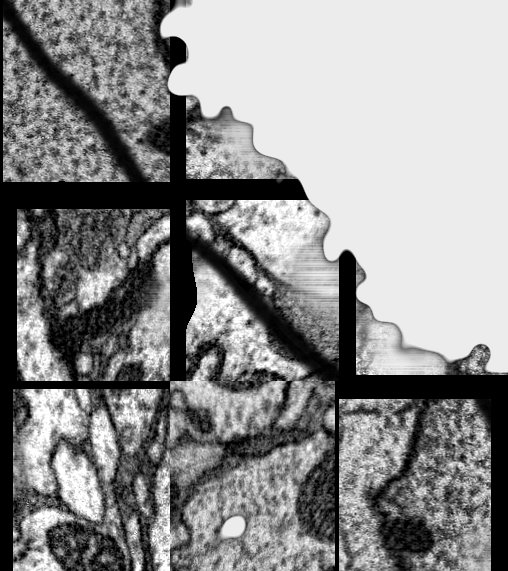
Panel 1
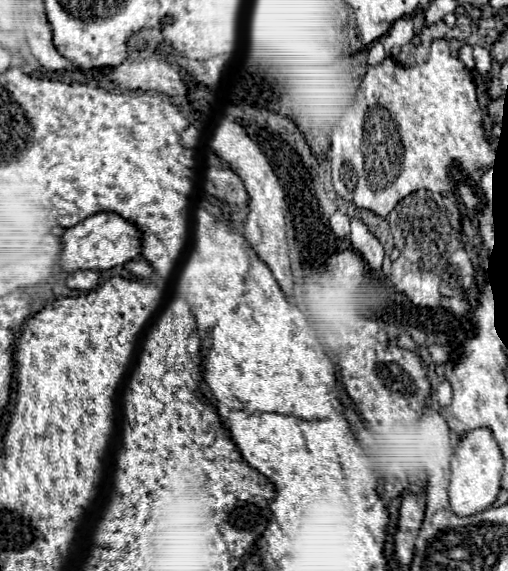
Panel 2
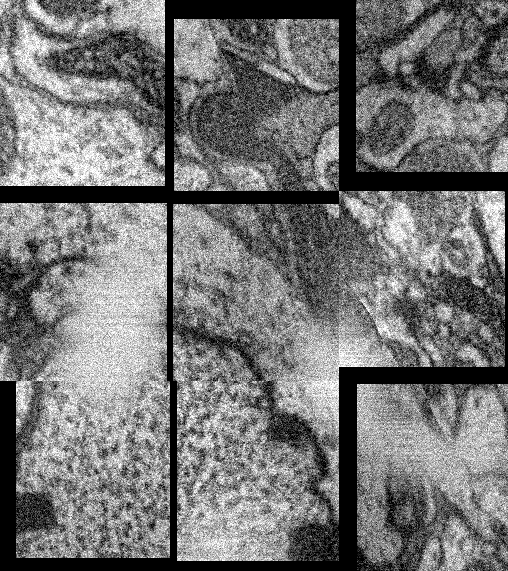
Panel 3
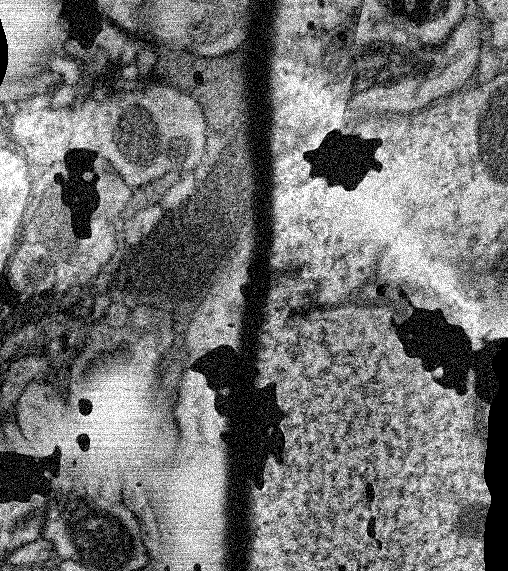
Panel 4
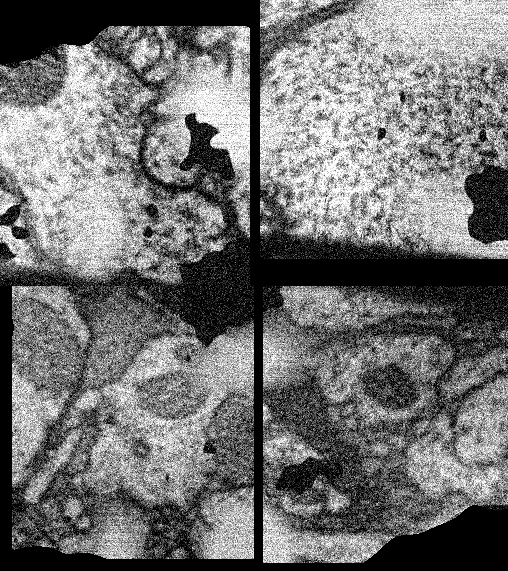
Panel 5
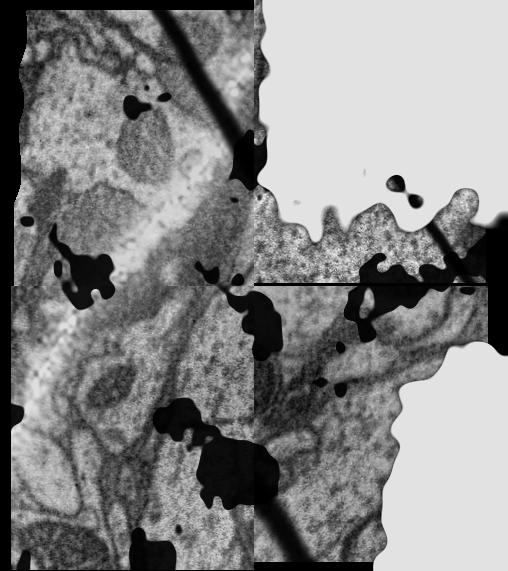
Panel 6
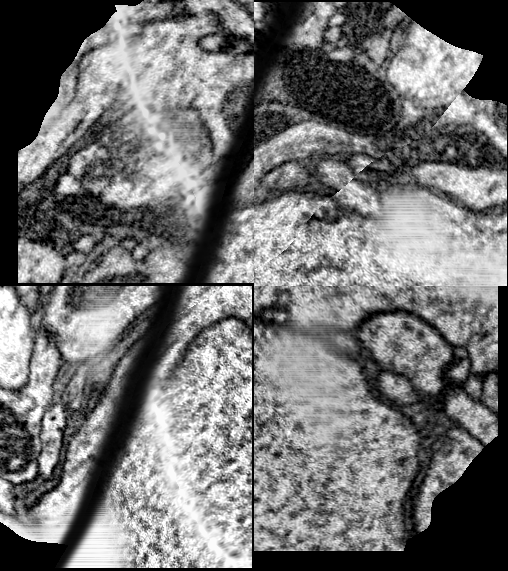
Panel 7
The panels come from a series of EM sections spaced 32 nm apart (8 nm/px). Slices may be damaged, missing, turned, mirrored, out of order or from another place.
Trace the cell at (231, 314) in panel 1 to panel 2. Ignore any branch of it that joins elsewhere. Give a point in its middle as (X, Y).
(408, 129)

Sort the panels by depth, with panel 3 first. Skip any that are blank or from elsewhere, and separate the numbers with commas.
3, 4, 7, 5, 6, 2, 1

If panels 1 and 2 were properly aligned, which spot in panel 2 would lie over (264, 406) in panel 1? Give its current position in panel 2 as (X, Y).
(72, 44)

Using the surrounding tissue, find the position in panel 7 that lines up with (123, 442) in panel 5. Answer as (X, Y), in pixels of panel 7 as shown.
(233, 35)

